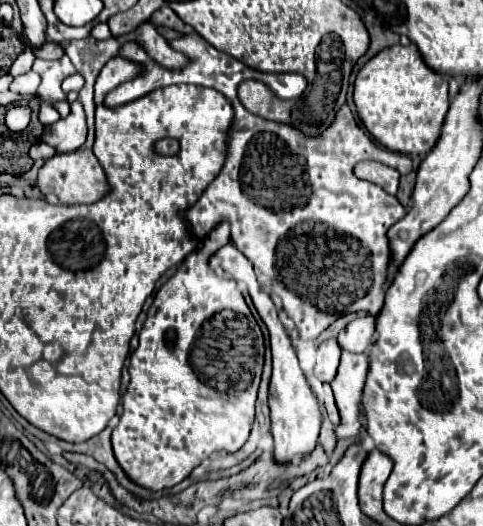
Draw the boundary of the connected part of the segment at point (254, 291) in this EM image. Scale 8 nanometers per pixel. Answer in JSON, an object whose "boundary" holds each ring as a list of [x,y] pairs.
{"boundary":[[[225,245],[217,251],[217,255],[221,257],[221,265],[227,273],[233,275],[235,281],[243,281],[247,283],[249,295],[253,299],[253,305],[259,313],[259,317],[263,319],[263,323],[269,329],[269,343],[271,343],[271,353],[273,353],[273,375],[271,375],[271,383],[269,383],[269,409],[271,409],[271,431],[273,431],[273,455],[277,461],[293,461],[295,457],[305,457],[309,451],[313,451],[313,447],[317,445],[317,437],[319,437],[319,429],[321,429],[321,407],[317,401],[317,395],[313,393],[303,369],[299,365],[299,359],[295,355],[295,347],[291,337],[287,335],[283,323],[279,321],[277,315],[277,307],[273,305],[269,293],[265,293],[257,281],[257,275],[253,271],[253,265],[249,263],[249,259],[233,245]]]}

